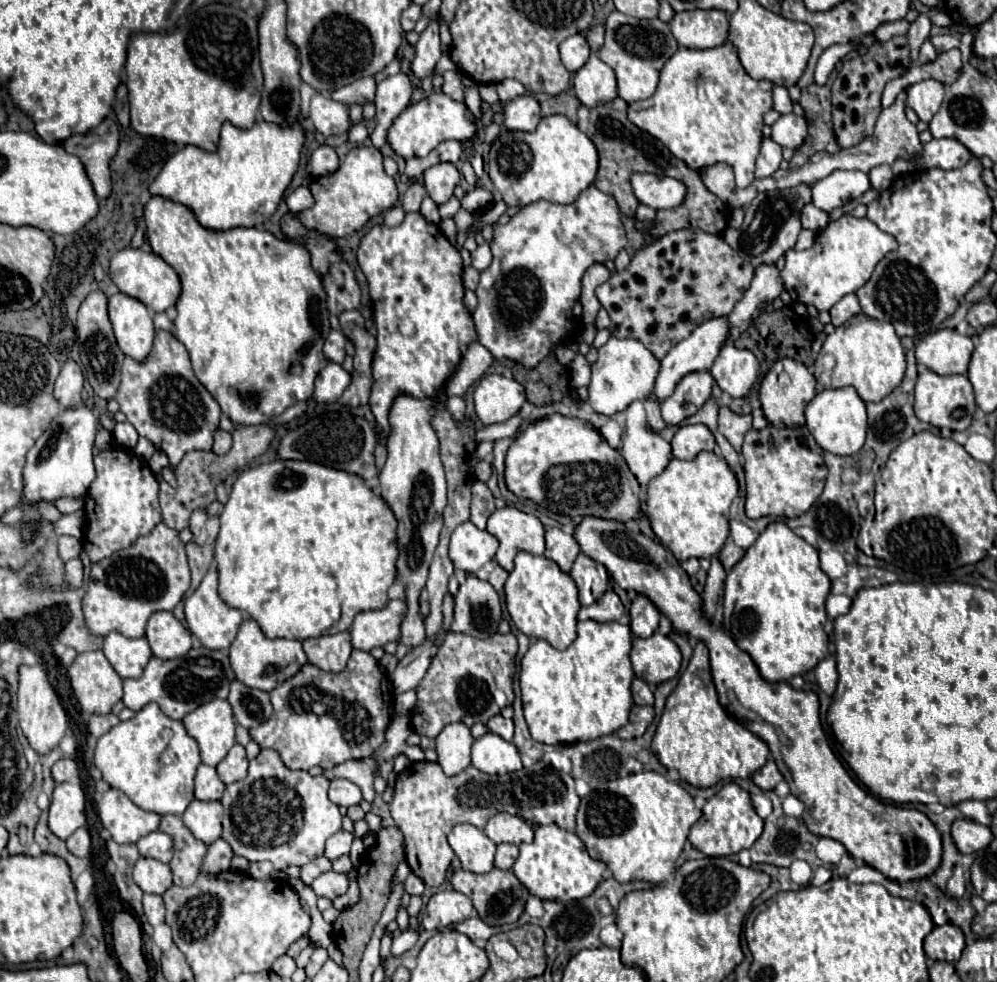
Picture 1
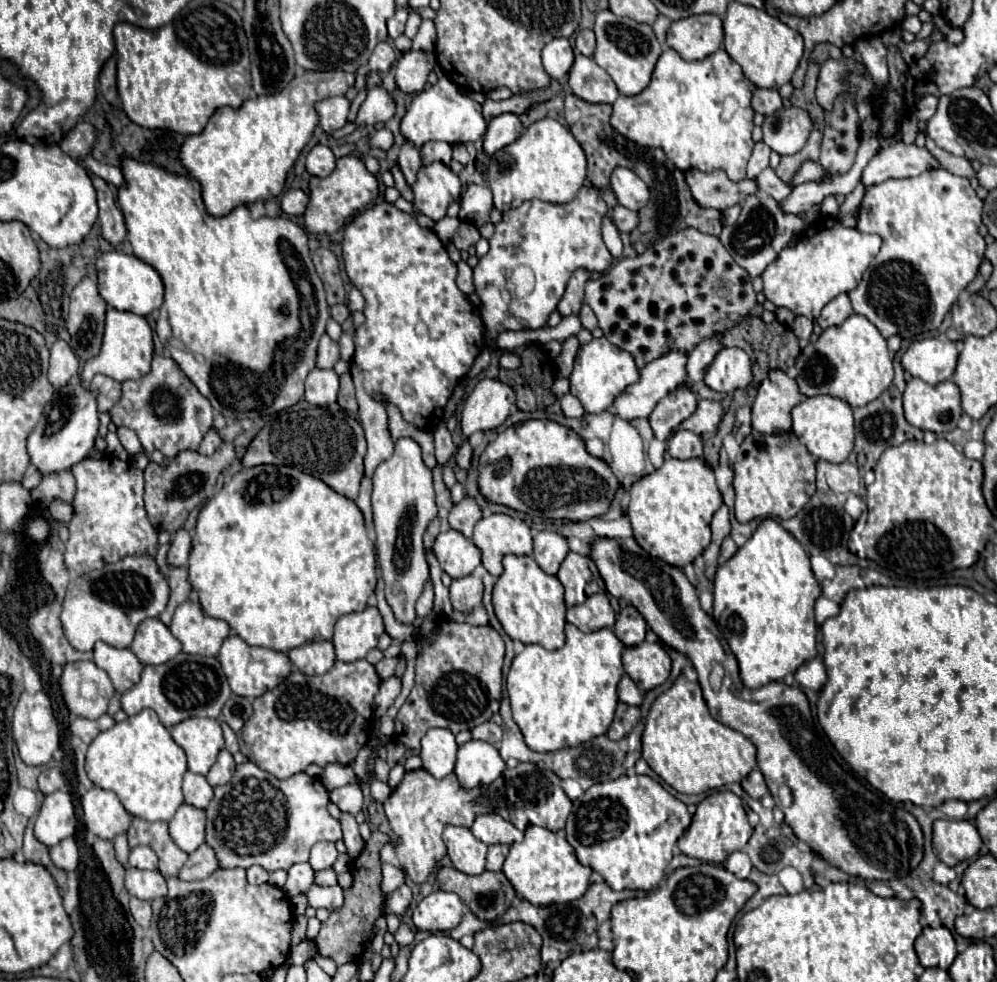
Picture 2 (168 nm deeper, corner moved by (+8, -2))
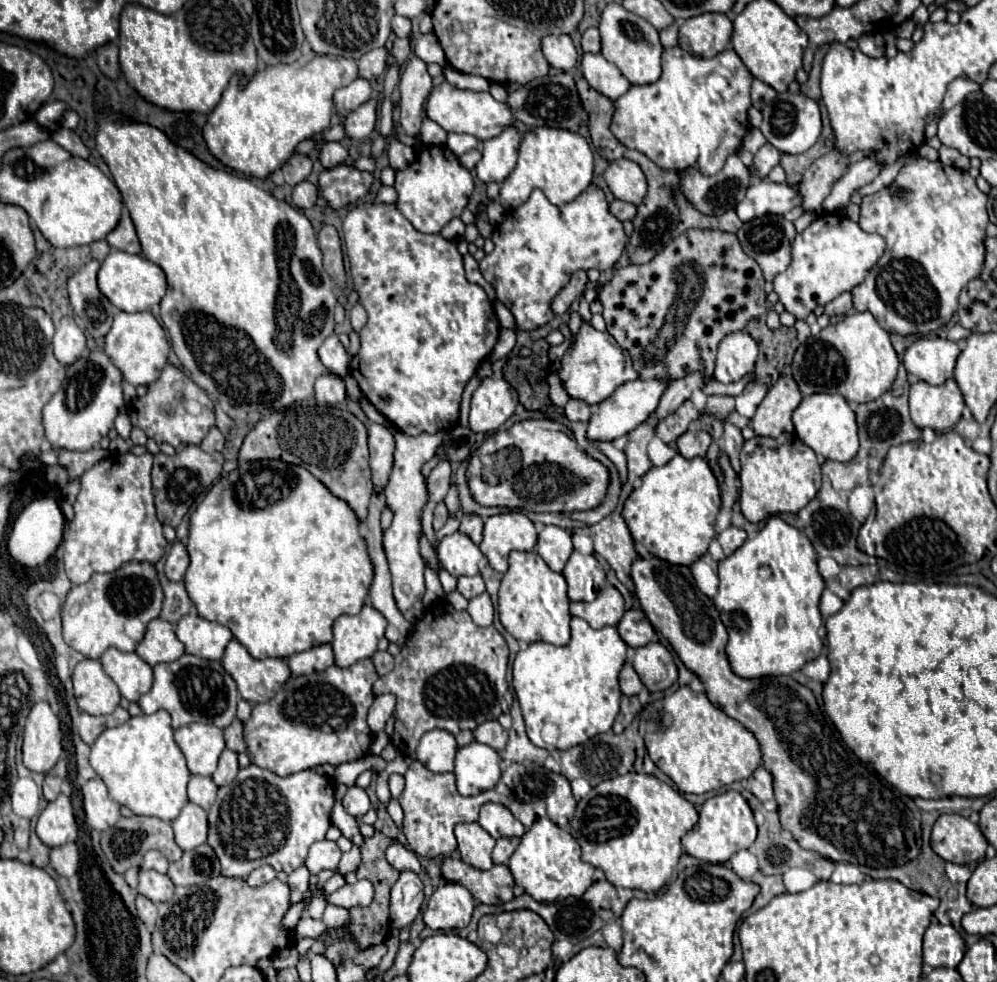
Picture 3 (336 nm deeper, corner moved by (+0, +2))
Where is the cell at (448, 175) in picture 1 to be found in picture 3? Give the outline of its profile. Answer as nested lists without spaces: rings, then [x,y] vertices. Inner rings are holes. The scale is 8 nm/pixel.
[[[421,145],[415,153],[415,161],[405,171],[397,171],[397,207],[417,231],[439,233],[467,207],[467,201],[473,193],[473,177],[447,145]]]

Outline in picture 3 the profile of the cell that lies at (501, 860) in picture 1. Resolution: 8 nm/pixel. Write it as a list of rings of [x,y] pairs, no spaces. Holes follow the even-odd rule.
[[[513,837],[513,839],[497,839],[497,845],[493,849],[493,863],[507,865],[509,863],[509,857],[517,849],[517,845],[519,845],[519,839],[517,837]]]

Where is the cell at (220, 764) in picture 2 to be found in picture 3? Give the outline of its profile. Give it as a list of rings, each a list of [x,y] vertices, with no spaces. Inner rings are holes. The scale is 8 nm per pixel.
[[[225,749],[219,757],[219,767],[217,771],[213,773],[213,781],[221,787],[221,785],[227,785],[231,783],[235,777],[237,777],[237,771],[239,771],[239,763],[237,763],[237,753],[235,751],[229,751]]]

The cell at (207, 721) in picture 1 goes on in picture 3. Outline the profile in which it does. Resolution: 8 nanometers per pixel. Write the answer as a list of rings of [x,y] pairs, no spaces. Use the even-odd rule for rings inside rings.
[[[193,723],[175,731],[175,741],[181,747],[187,767],[193,775],[213,775],[221,751],[225,749],[223,729],[217,725]]]

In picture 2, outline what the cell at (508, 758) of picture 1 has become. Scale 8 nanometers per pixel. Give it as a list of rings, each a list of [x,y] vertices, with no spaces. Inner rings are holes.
[[[467,741],[457,751],[455,777],[463,789],[493,783],[505,771],[505,761],[497,749],[485,741]]]

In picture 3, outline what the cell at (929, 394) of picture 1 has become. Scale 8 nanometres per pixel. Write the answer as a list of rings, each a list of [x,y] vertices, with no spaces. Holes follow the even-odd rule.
[[[955,379],[943,385],[929,385],[927,381],[915,381],[909,391],[911,419],[919,429],[931,427],[935,431],[953,429],[961,419],[965,401]]]

